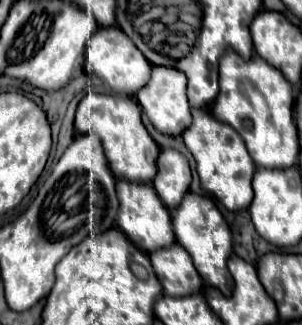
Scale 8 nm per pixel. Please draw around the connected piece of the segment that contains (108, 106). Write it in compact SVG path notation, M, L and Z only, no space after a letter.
M97 92L85 94L75 114L75 132L99 136L111 172L117 178L125 178L131 182L151 182L153 176L157 174L155 162L159 156L159 146L147 132L141 114L143 110L133 98L117 94L97 94Z

